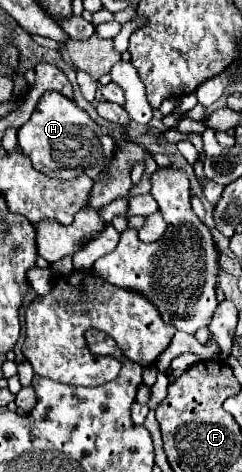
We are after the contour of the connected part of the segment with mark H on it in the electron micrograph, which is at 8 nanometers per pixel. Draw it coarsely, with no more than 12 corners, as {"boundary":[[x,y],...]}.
{"boundary":[[42,94],[18,144],[38,172],[106,178],[114,138],[70,98]]}

